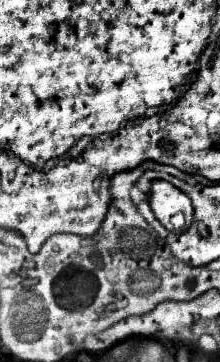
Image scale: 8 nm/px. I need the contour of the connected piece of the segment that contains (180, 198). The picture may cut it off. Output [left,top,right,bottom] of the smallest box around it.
[149,180,193,232]

